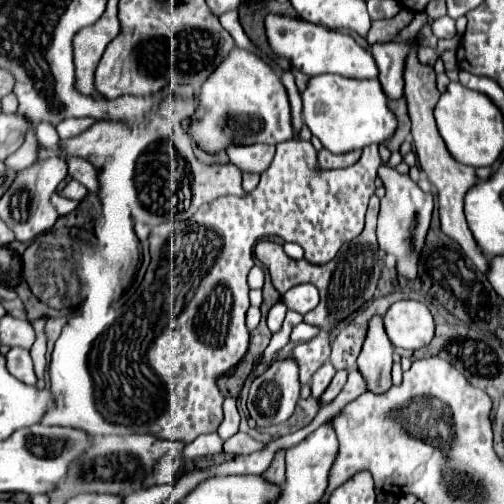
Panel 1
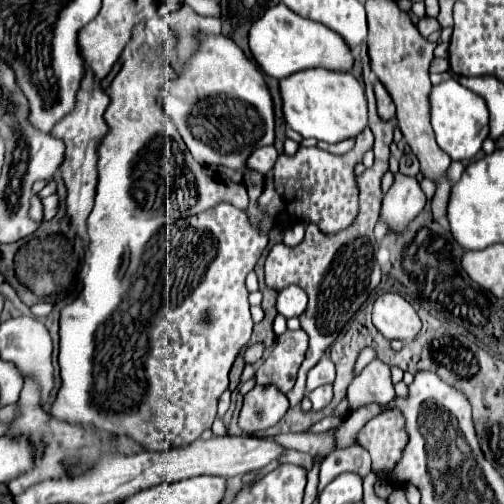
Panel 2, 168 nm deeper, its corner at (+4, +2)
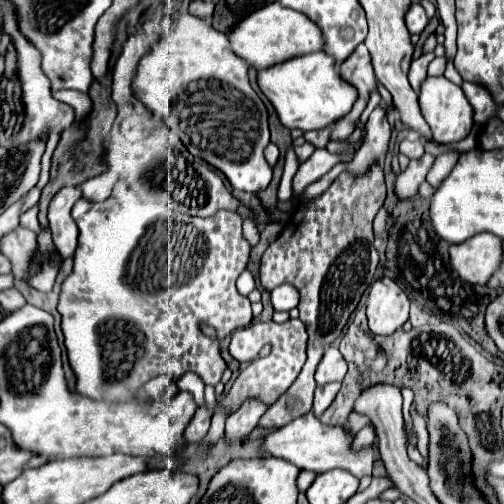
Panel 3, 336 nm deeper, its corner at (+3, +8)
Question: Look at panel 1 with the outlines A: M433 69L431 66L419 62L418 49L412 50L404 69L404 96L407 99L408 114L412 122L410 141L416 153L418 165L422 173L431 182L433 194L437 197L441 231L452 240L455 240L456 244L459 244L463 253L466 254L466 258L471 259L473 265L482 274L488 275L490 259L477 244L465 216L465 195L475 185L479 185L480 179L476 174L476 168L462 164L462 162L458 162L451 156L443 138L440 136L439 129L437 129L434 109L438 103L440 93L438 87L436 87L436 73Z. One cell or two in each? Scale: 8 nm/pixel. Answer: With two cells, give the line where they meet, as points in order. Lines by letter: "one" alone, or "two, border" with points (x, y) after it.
A: one

